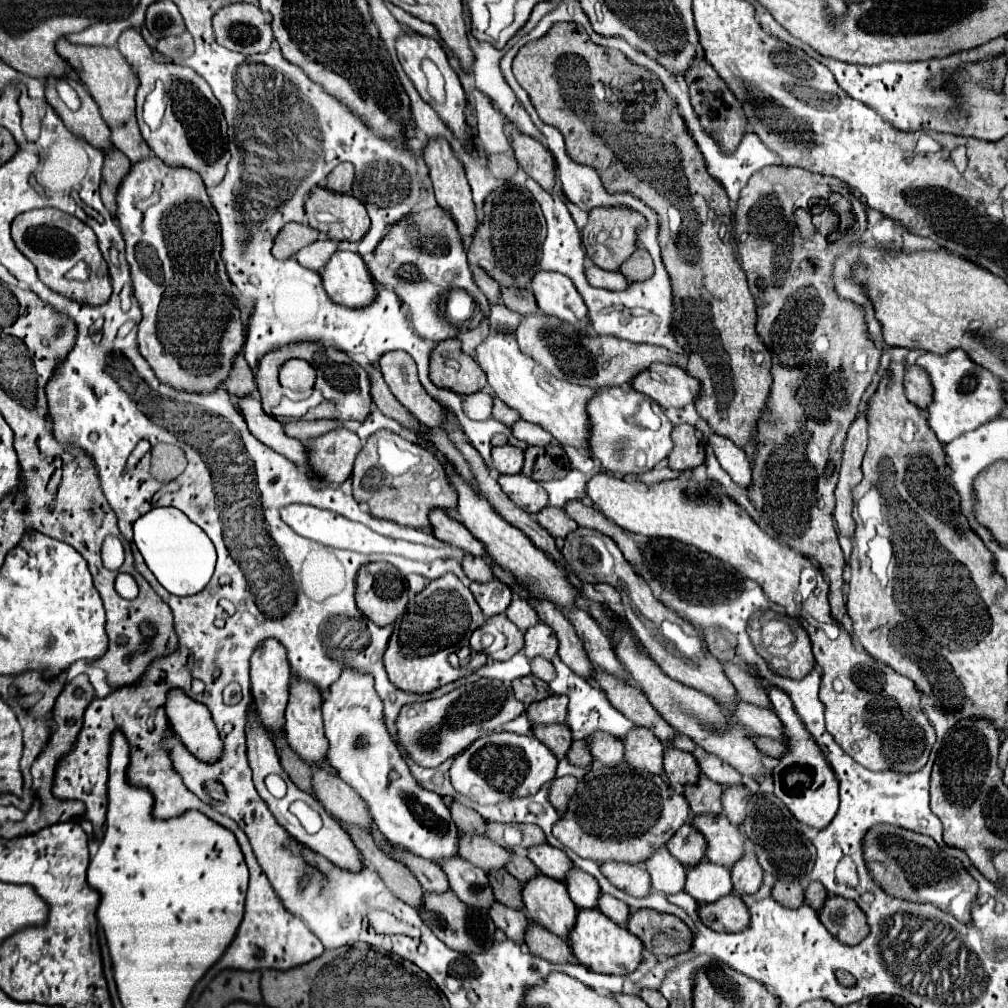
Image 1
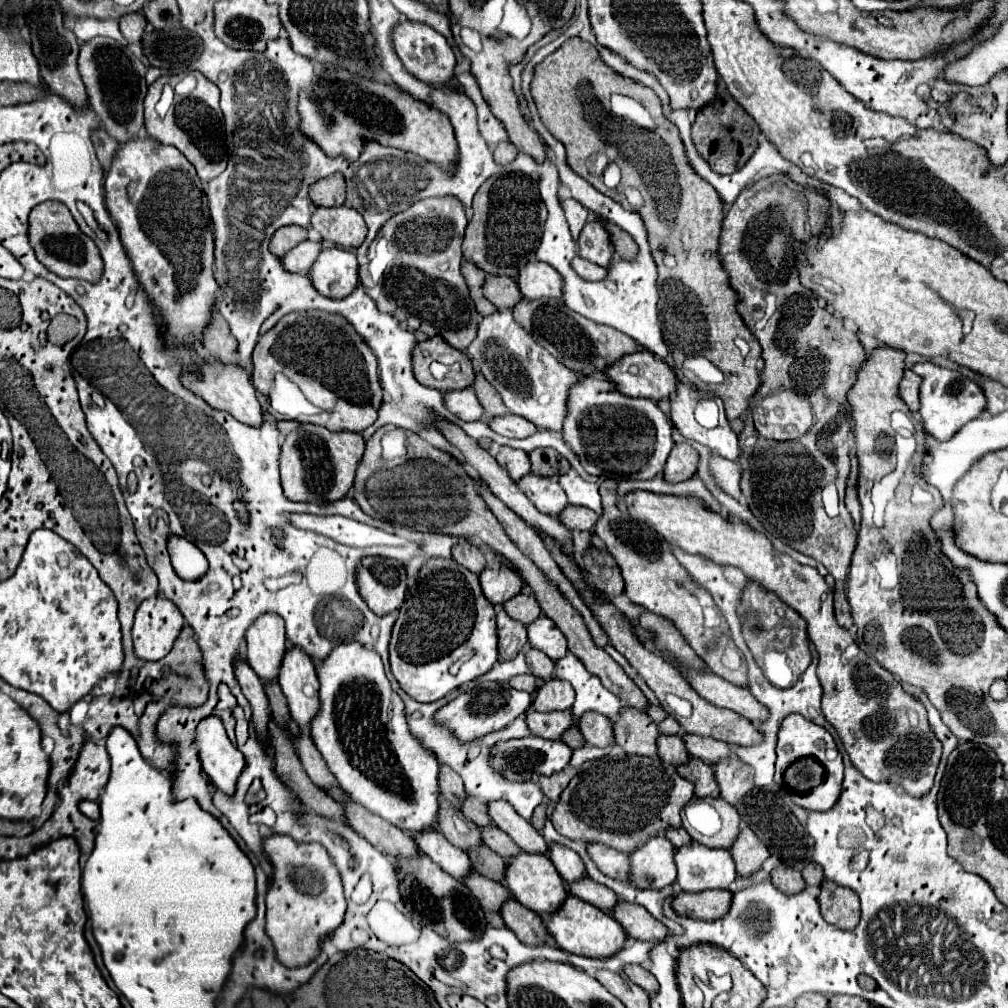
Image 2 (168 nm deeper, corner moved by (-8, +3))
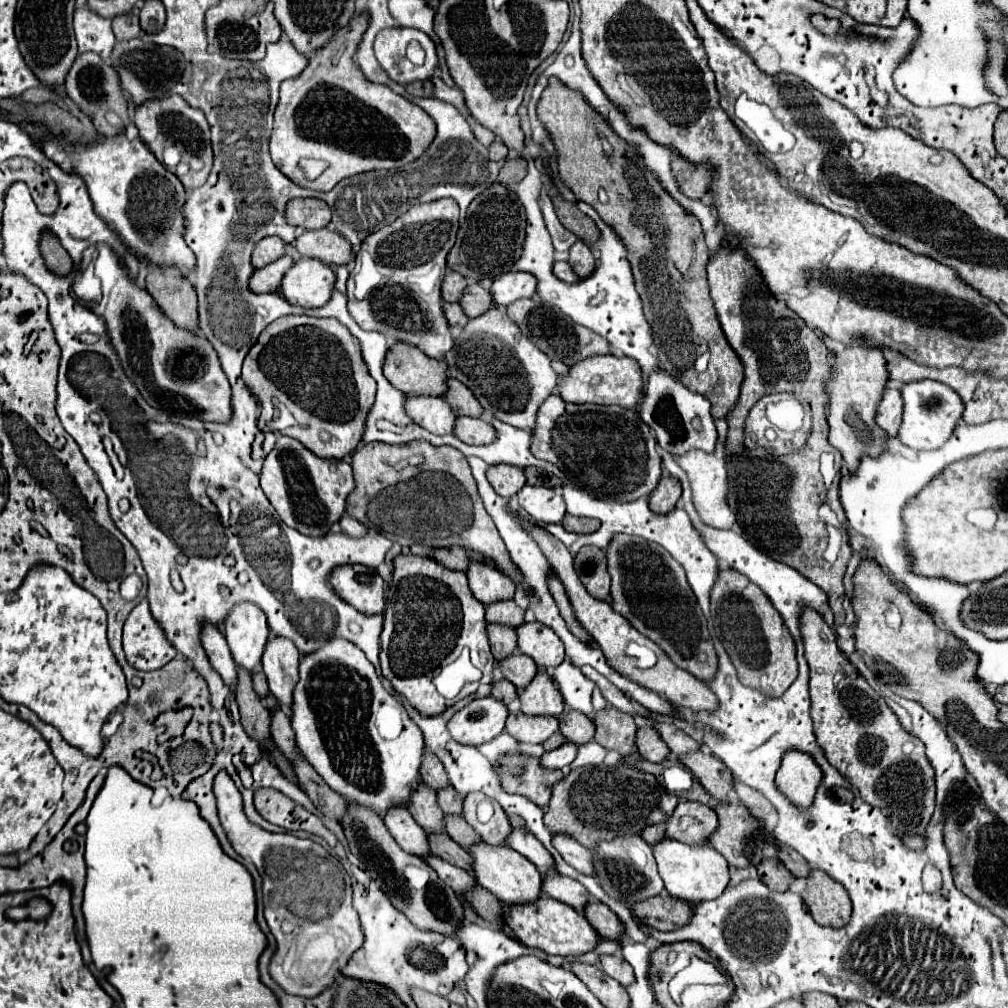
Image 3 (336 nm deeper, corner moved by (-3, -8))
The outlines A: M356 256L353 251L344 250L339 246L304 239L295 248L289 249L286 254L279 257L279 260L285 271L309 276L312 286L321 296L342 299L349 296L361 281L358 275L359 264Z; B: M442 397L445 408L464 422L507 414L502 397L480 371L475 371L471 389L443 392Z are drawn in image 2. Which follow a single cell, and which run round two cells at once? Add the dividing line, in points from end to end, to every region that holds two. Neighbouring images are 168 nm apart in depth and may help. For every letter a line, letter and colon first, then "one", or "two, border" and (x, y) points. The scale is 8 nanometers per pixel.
A: two, border (323, 244), (315, 259), (307, 274)
B: two, border (472, 388), (479, 402), (486, 415)

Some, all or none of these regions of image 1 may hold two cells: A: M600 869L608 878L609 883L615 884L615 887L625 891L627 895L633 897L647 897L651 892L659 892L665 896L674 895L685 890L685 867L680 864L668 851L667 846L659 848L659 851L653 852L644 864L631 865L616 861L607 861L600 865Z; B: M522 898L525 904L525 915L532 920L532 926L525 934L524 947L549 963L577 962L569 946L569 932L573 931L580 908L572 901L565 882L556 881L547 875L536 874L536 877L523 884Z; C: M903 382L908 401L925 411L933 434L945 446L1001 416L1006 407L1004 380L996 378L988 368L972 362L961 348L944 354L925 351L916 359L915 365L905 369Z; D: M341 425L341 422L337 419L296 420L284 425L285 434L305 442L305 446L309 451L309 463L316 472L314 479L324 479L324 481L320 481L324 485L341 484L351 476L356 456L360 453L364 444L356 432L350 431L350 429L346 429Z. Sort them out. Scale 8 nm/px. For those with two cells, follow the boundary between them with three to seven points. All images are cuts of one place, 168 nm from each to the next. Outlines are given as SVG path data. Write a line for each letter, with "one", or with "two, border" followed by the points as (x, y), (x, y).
A: two, border (643, 864), (650, 879), (651, 891)
B: two, border (532, 922), (544, 926), (560, 938), (568, 941)
C: two, border (916, 365), (919, 365), (924, 370), (932, 385), (932, 399), (925, 412)
D: two, border (340, 426), (322, 434), (305, 442)

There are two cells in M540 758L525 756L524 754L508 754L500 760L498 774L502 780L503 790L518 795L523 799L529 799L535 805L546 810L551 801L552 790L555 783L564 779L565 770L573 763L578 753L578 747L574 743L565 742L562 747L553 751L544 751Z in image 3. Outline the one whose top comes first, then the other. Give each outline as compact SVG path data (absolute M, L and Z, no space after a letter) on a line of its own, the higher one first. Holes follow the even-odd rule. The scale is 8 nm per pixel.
M565 742L562 747L553 749L553 751L544 751L539 763L544 770L562 770L565 771L568 765L573 763L578 753L578 747L574 743Z
M508 754L500 760L498 770L503 790L529 799L535 805L546 810L551 801L555 783L564 779L565 771L544 770L539 758L524 754Z

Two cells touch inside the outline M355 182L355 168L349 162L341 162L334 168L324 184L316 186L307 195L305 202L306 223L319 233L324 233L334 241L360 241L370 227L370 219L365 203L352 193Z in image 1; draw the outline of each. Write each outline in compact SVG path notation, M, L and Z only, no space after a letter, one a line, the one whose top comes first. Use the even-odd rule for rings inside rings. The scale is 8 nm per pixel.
M341 162L330 172L323 185L329 190L345 194L352 192L354 182L355 168L353 164Z
M323 184L313 188L313 191L307 195L305 218L306 223L317 229L319 233L324 233L327 238L339 242L360 241L371 224L365 203L361 203L352 192L340 194L340 192L329 190Z

